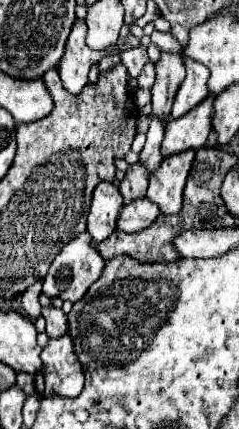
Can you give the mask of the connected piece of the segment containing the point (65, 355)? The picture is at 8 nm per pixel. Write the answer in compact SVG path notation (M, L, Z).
M66 333L62 339L50 339L42 351L44 367L36 375L36 393L40 397L76 397L84 387L84 371L78 363L72 339Z

